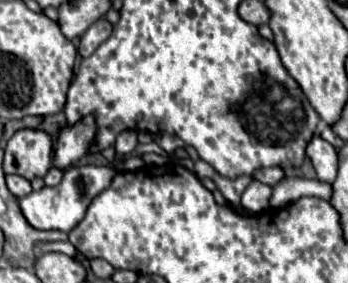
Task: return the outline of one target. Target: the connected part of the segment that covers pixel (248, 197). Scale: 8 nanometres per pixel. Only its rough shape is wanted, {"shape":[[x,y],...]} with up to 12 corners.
{"shape":[[251,181],[241,196],[249,213],[269,209],[273,189],[261,181]]}

